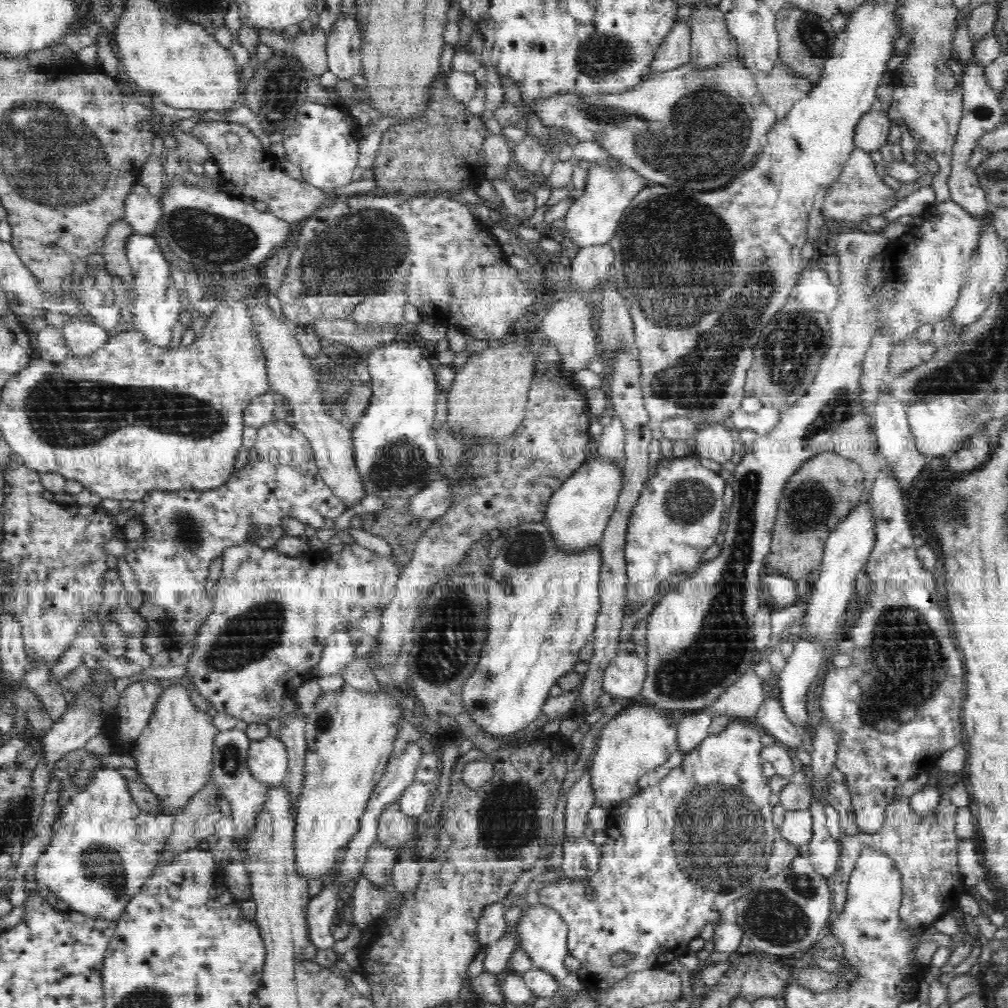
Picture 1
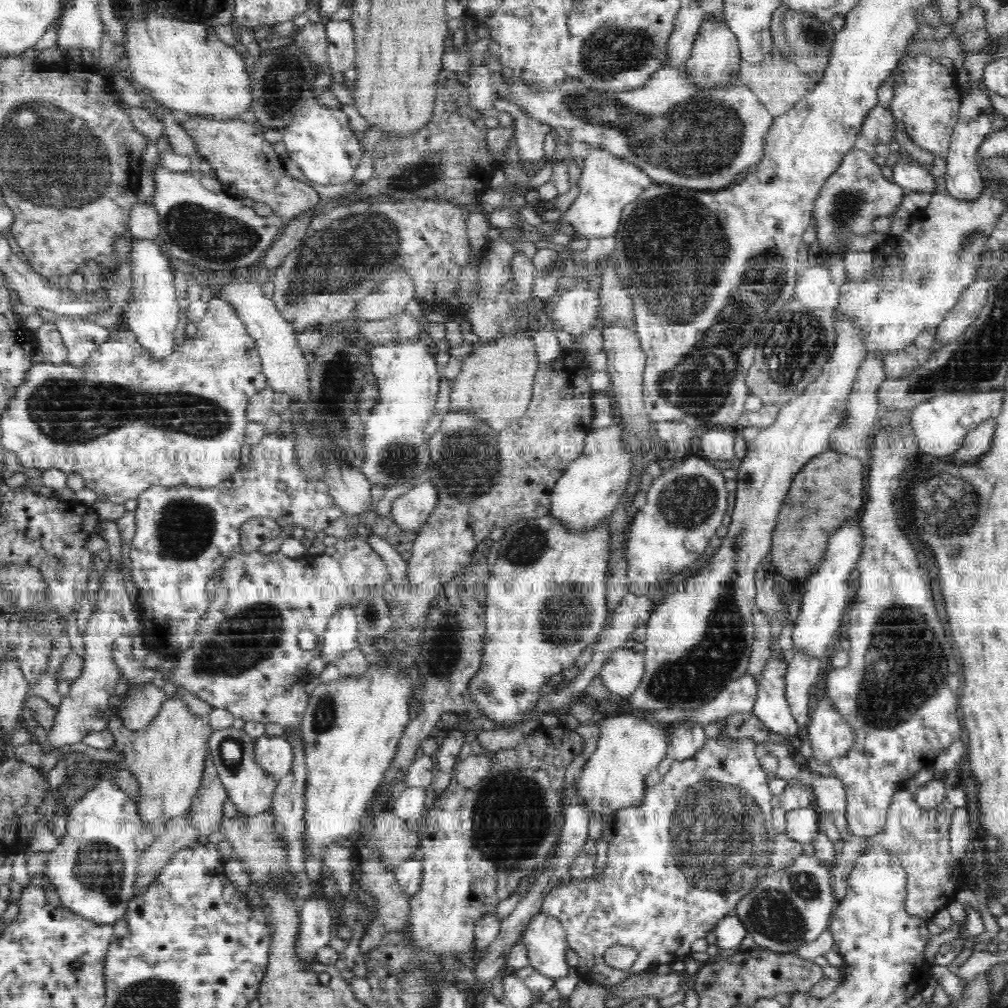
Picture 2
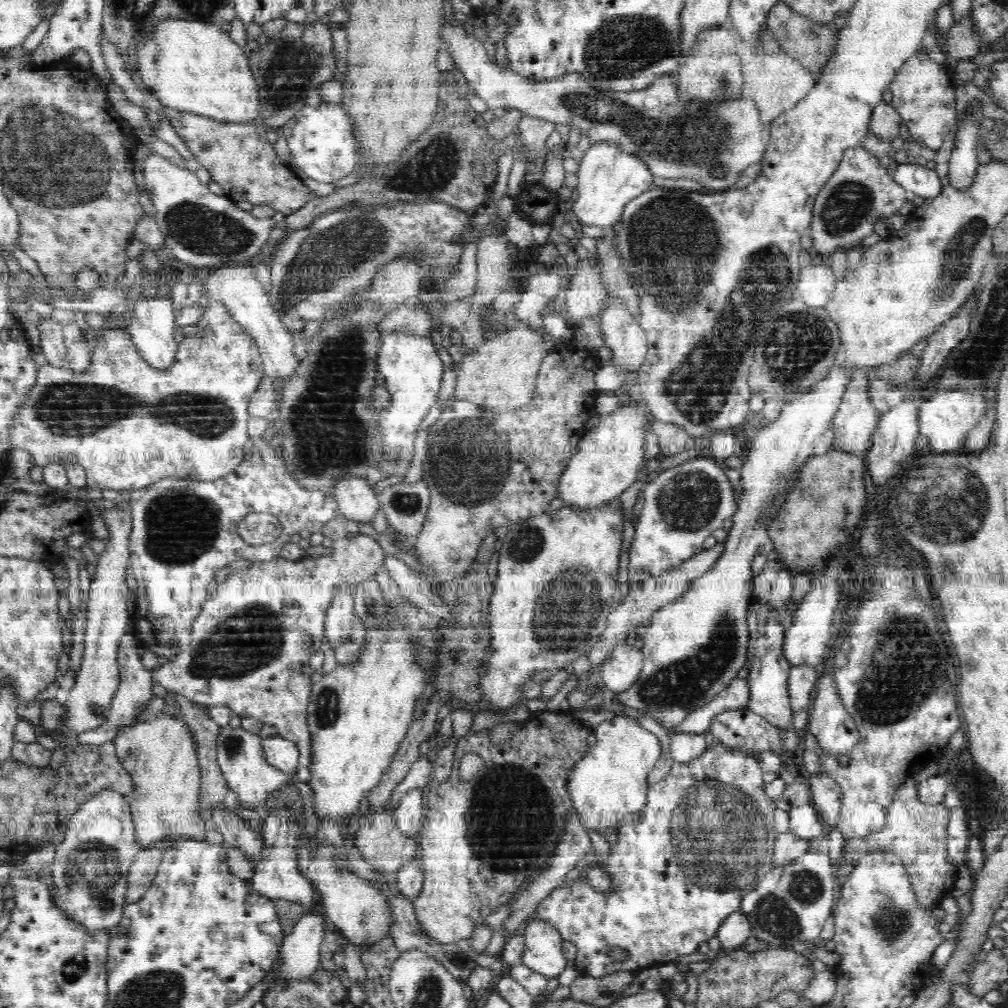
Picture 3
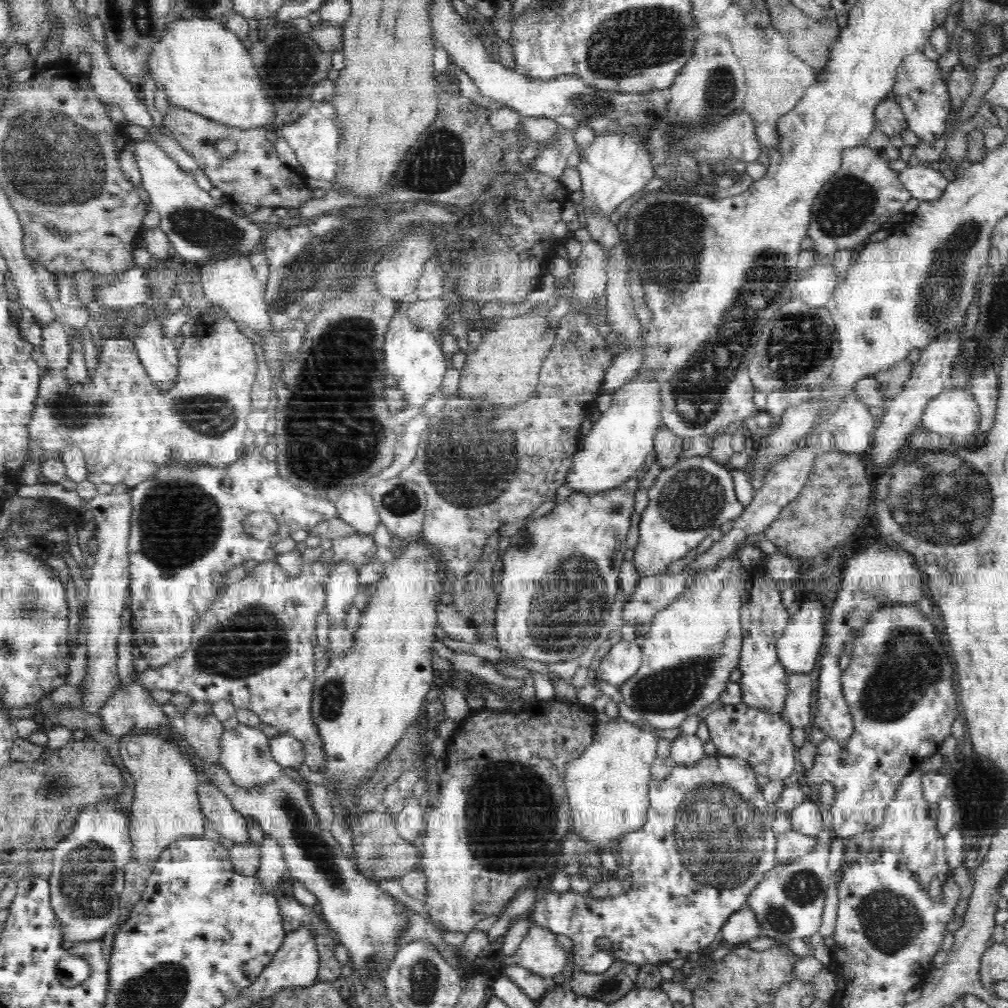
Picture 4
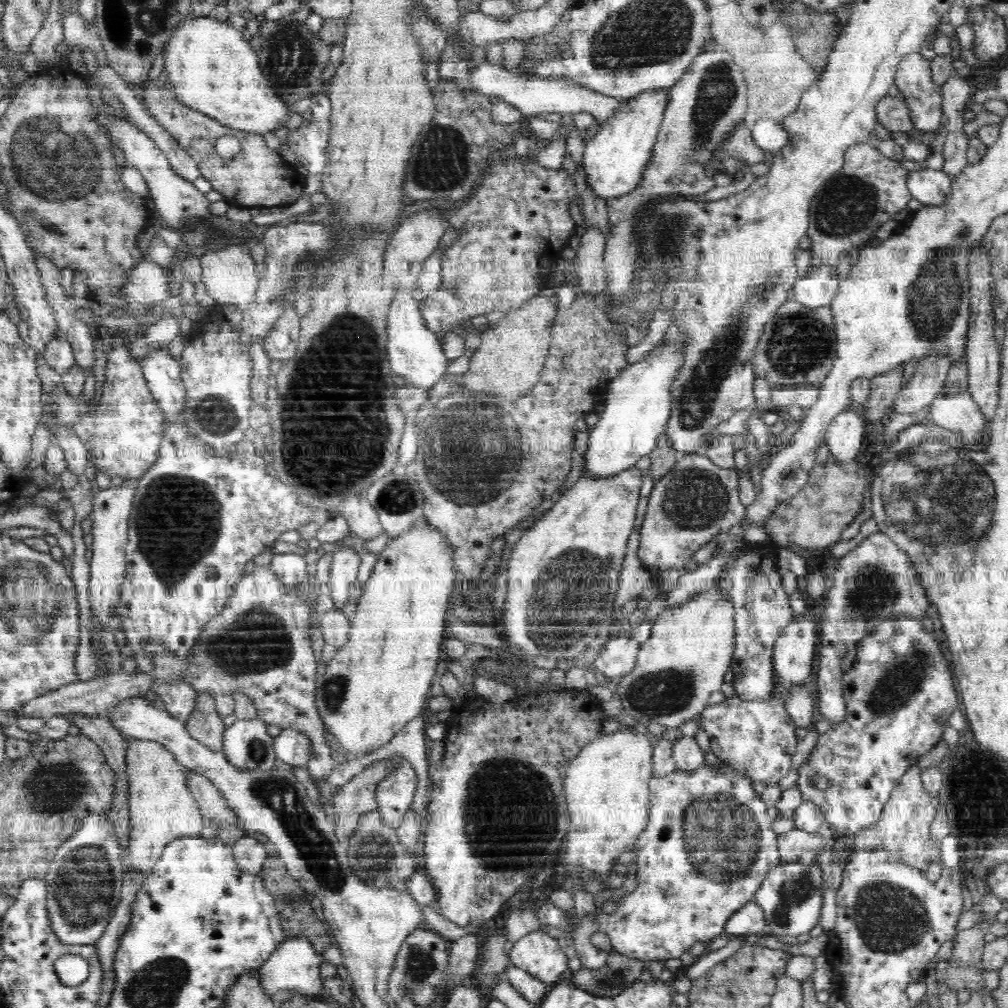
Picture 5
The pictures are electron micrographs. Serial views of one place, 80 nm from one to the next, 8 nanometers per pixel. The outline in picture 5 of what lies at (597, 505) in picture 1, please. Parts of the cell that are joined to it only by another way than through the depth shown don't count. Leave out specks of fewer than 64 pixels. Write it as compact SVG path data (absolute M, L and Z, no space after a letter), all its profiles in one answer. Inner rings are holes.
M672 344L670 348L656 348L649 352L644 359L624 369L608 386L604 398L604 408L599 414L600 418L595 426L590 429L588 450L584 454L584 471L596 477L617 474L618 471L636 466L643 457L650 455L657 446L660 435L665 432L667 420L671 416L671 394L680 369L683 368L682 354Z

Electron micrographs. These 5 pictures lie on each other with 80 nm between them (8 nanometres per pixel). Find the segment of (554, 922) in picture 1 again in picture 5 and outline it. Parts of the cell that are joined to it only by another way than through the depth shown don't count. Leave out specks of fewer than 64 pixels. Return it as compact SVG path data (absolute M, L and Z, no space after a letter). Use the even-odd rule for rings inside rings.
M542 929L514 942L511 959L513 965L550 986L560 982L560 976L568 970L569 958L558 941Z

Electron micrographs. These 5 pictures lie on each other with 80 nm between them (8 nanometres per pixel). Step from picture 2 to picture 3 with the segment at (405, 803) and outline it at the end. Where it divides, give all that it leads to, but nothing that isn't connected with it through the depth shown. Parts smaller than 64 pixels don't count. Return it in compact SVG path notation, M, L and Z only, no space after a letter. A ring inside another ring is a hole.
M423 789L412 790L399 804L399 808L392 810L397 828L408 837L415 837L422 832L424 810L422 809Z

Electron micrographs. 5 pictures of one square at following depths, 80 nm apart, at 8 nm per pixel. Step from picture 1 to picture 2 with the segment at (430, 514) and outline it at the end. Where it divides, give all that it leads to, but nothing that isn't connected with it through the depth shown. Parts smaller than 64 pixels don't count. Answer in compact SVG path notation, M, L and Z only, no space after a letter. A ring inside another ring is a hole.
M432 481L420 482L393 501L390 513L400 528L418 532L436 508L436 502L436 485Z

